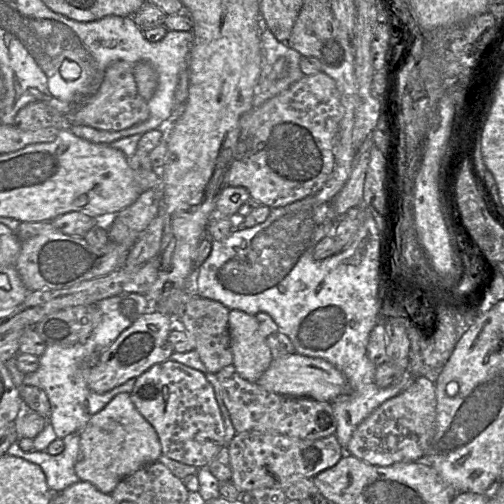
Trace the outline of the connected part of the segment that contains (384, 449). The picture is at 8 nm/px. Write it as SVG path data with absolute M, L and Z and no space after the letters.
M426 377L416 378L404 391L386 400L358 425L346 452L377 466L423 460L434 433L436 405L434 382Z

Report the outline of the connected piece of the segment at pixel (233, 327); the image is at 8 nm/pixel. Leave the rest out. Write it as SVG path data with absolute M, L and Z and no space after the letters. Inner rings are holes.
M231 310L228 318L232 365L243 379L257 383L272 361L257 319L240 310Z

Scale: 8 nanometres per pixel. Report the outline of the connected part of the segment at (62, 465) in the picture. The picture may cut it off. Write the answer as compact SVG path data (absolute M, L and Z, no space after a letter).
M80 433L69 434L63 441L65 448L58 455L50 455L46 450L25 452L19 447L18 441L9 447L7 454L39 465L49 489L57 493L80 481L74 469L79 458Z

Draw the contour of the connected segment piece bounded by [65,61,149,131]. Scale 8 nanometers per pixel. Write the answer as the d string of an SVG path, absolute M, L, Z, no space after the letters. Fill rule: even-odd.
M125 61L111 63L97 93L65 116L71 125L86 125L106 131L120 131L146 121L149 108L147 101L137 91L133 65Z

